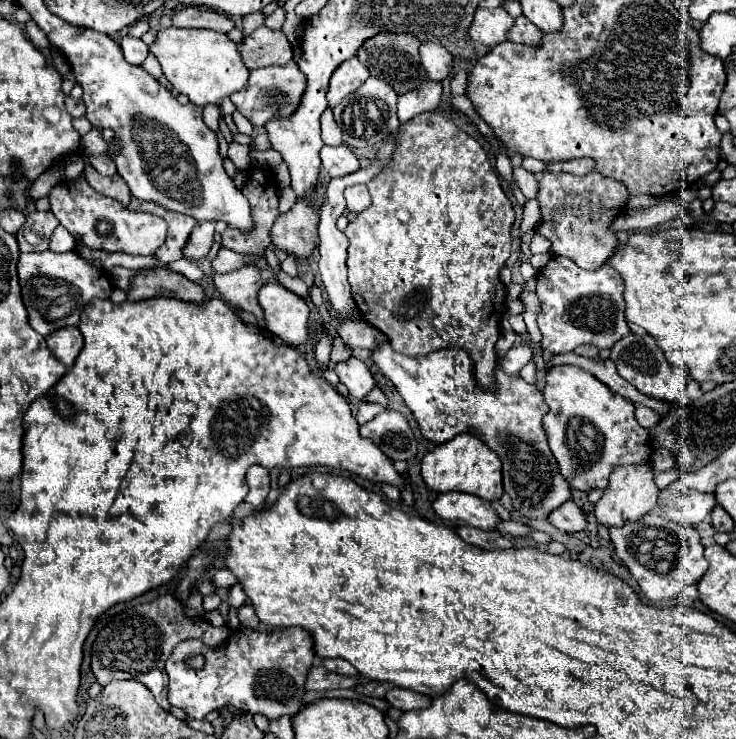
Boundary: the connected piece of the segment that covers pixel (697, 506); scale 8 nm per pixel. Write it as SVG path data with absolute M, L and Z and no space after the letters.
M690 489L684 495L676 495L672 497L666 507L664 507L664 515L676 523L684 523L684 525L698 525L704 519L708 519L712 507L716 505L716 497L708 495L708 493L700 493Z

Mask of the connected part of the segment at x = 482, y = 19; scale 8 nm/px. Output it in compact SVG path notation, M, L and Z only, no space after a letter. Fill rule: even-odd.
M502 7L476 9L468 35L476 43L494 47L494 45L506 41L506 31L508 31L508 27L512 27L512 23L514 23L514 17L510 17Z

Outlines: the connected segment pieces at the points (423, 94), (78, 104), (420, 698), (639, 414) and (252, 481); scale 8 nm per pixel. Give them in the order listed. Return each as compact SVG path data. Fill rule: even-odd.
M432 81L422 83L416 91L400 95L398 97L398 119L400 119L400 123L406 125L412 117L416 117L416 113L420 115L420 113L438 109L440 97L442 97L442 85L432 83Z
M70 95L66 97L66 109L68 109L68 113L70 113L72 117L84 117L84 113L86 113L84 101L82 101L82 99L72 99Z
M394 687L388 691L386 699L390 701L392 707L398 707L402 711L412 711L412 709L424 709L430 707L432 699L428 695L410 691L410 689L402 689L402 687Z
M634 403L634 417L642 427L652 427L660 419L652 409L648 409L648 407L640 405L640 403Z
M254 465L248 469L246 481L250 485L250 493L246 495L246 501L252 505L262 505L270 493L270 471Z

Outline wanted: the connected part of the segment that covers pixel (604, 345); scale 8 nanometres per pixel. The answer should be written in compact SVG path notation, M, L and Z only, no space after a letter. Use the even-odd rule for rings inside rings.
M554 255L536 277L536 295L542 303L537 318L542 334L540 347L552 355L568 353L584 343L596 345L598 349L610 349L624 333L628 333L624 281L608 263L596 271L588 271L568 257Z

